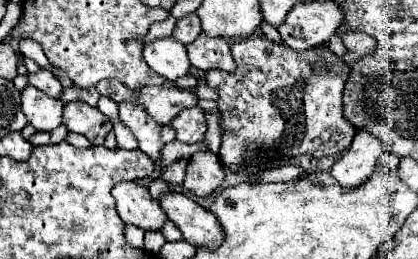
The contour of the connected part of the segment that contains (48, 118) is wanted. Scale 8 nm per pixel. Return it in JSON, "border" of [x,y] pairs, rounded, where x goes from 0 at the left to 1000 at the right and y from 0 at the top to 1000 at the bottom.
{"border":[[[65,328],[50,351],[50,413],[65,452],[65,467],[89,506],[122,506],[146,483],[151,459],[151,390],[112,375],[103,351],[84,344],[79,328]]]}

